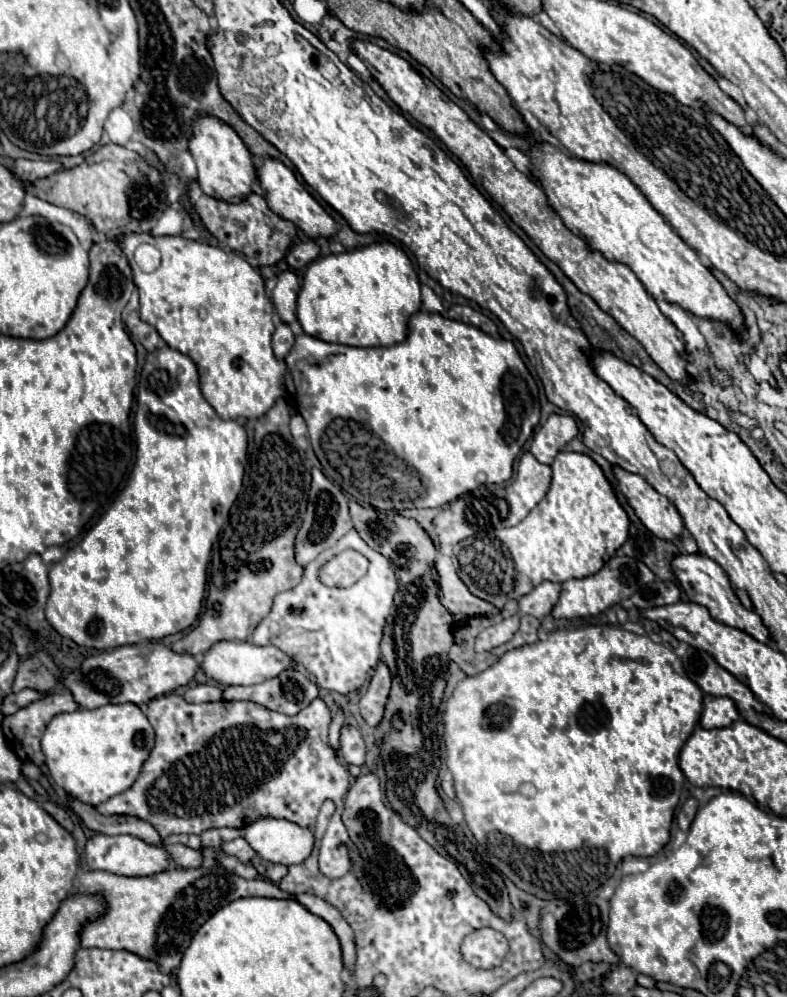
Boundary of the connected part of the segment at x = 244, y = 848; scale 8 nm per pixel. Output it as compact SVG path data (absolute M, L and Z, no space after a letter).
M238 837L234 841L228 841L224 845L220 845L220 849L228 855L238 857L242 863L250 863L250 859L256 855L256 851L248 845L248 841L244 841L244 837Z

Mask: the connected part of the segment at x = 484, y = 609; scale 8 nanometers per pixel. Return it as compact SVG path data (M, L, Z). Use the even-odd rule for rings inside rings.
M440 555L436 569L440 575L440 601L450 613L464 613L468 617L492 617L500 613L498 607L488 605L488 601L468 591L464 581L460 581L450 557Z

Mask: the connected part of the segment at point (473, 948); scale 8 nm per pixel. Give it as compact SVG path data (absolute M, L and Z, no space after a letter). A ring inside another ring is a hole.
M478 929L462 941L464 959L478 969L494 969L508 953L508 941L494 929Z

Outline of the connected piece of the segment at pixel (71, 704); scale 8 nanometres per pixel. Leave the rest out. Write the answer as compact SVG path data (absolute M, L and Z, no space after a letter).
M46 697L44 703L32 703L20 709L12 717L4 717L2 721L2 733L6 737L6 743L20 761L30 761L42 767L44 753L40 749L40 737L44 733L44 725L48 725L54 715L70 713L78 707L80 705L76 705L74 699Z

